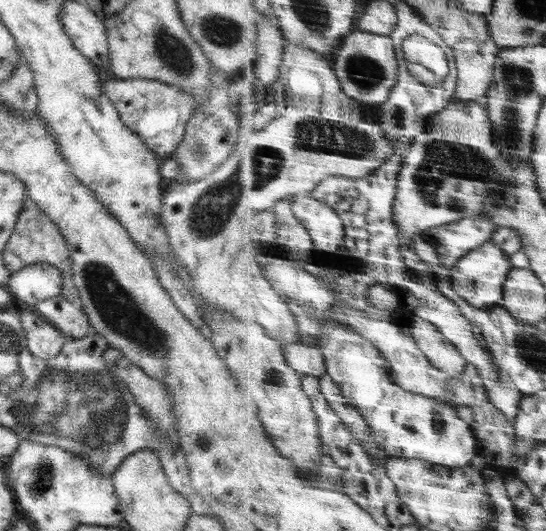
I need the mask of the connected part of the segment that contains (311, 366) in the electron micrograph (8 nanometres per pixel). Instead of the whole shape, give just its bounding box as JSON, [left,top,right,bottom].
[283,343,328,377]

